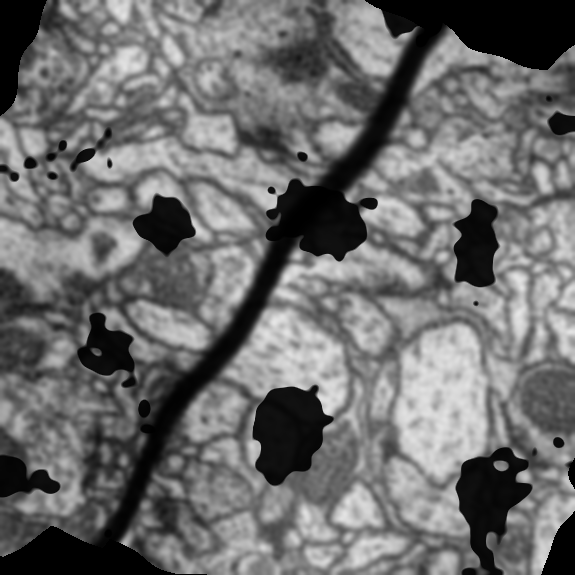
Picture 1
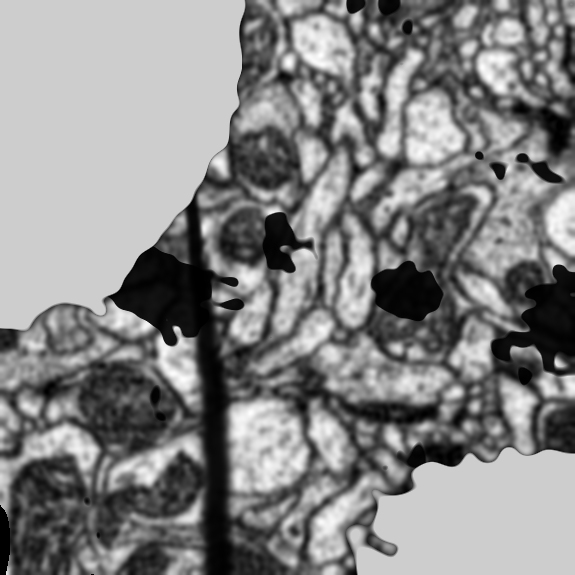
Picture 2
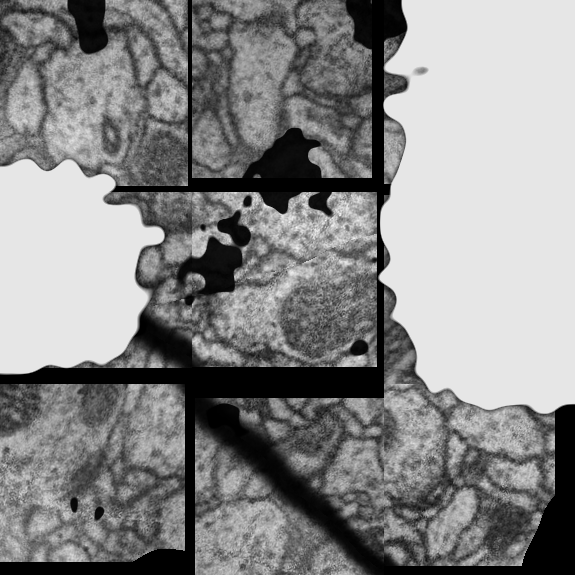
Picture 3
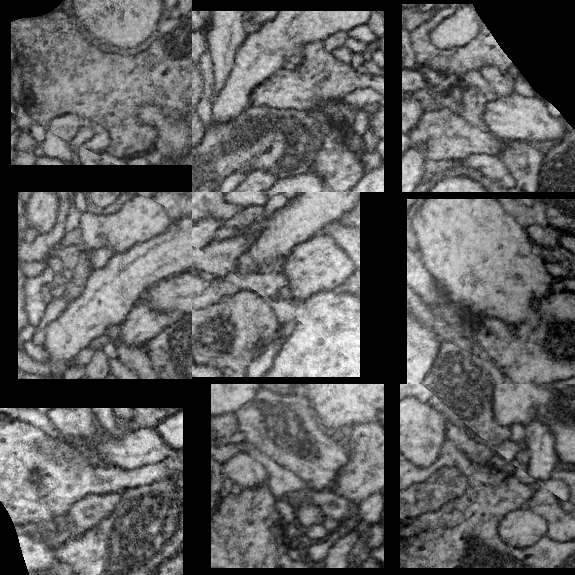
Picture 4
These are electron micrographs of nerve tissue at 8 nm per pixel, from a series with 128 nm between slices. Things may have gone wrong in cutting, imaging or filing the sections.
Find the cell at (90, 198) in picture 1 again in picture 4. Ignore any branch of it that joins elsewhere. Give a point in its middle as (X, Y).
(142, 323)

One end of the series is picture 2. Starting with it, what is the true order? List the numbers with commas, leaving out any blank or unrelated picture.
2, 4, 1, 3

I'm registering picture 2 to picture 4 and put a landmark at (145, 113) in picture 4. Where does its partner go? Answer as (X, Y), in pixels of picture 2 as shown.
(474, 207)

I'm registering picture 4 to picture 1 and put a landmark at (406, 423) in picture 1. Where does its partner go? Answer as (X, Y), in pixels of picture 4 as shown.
(488, 312)

